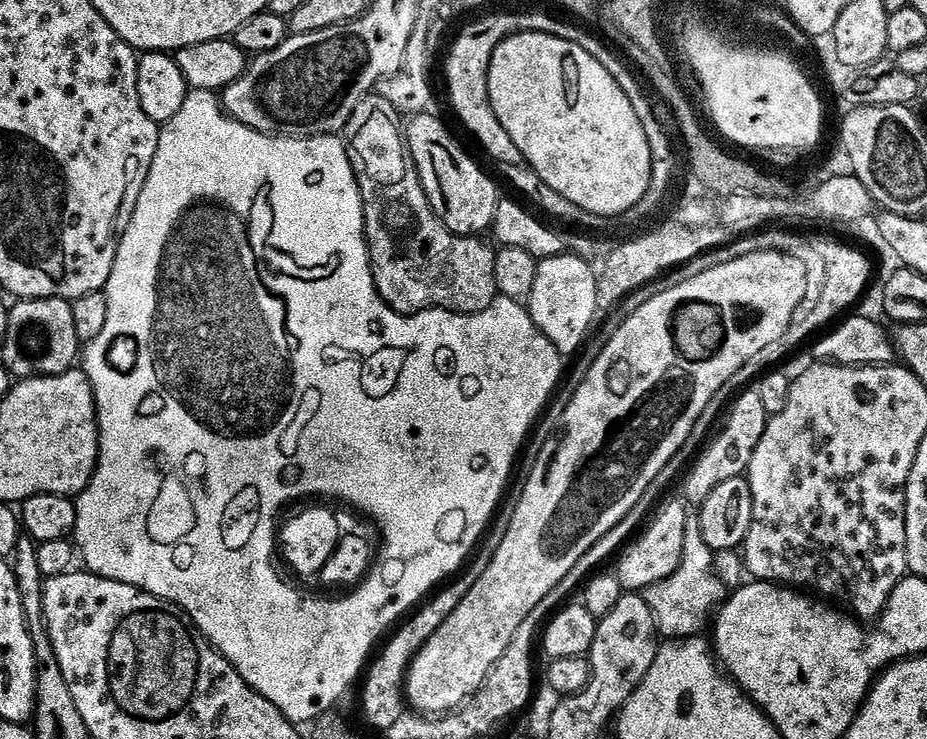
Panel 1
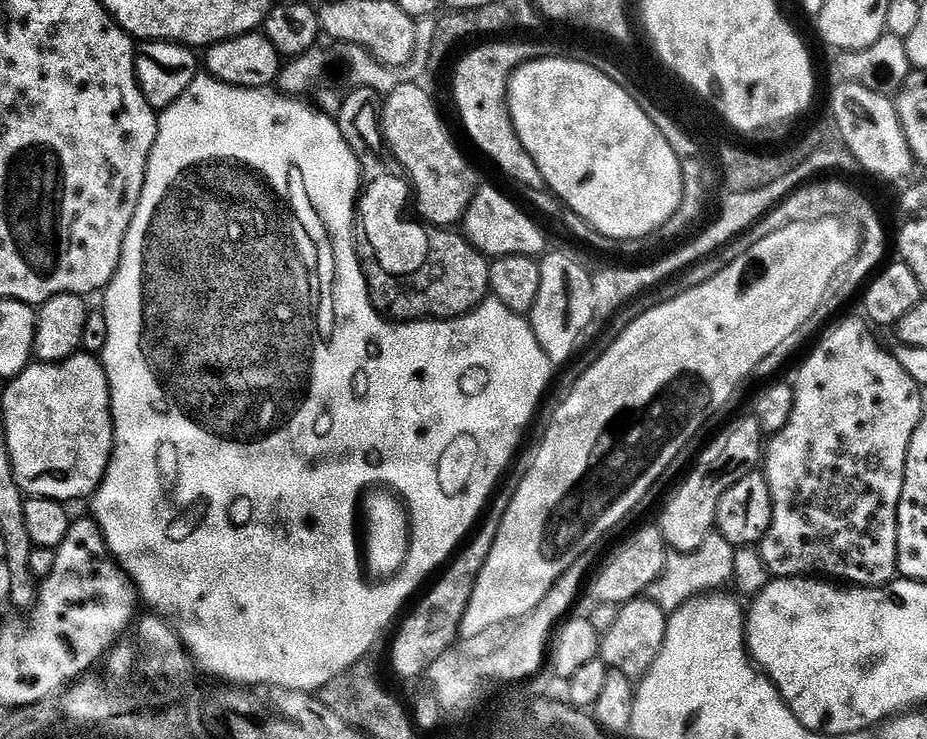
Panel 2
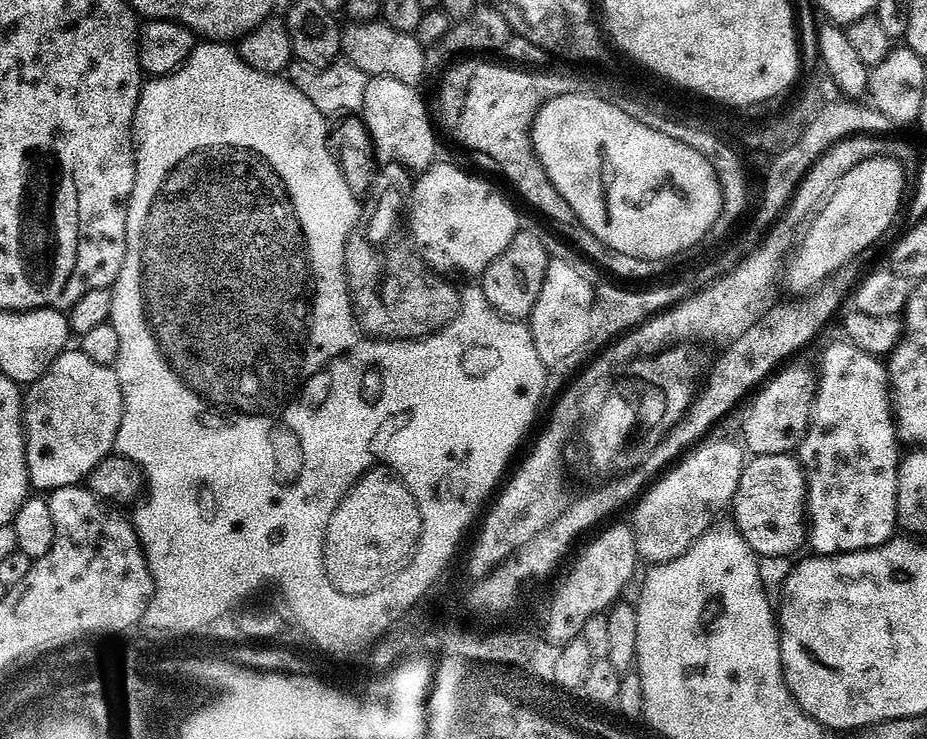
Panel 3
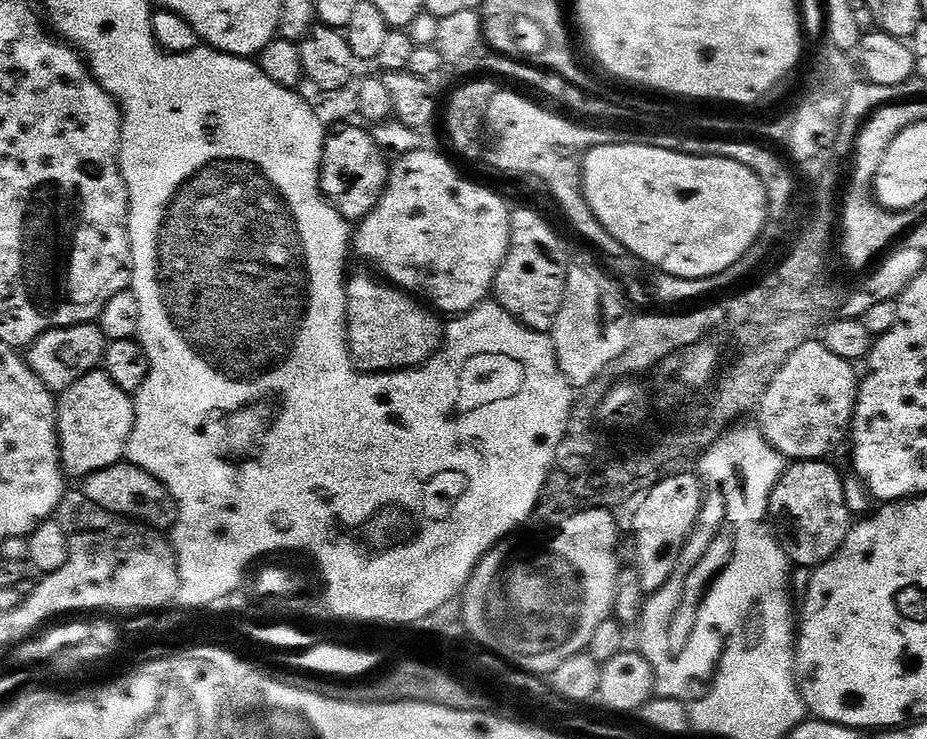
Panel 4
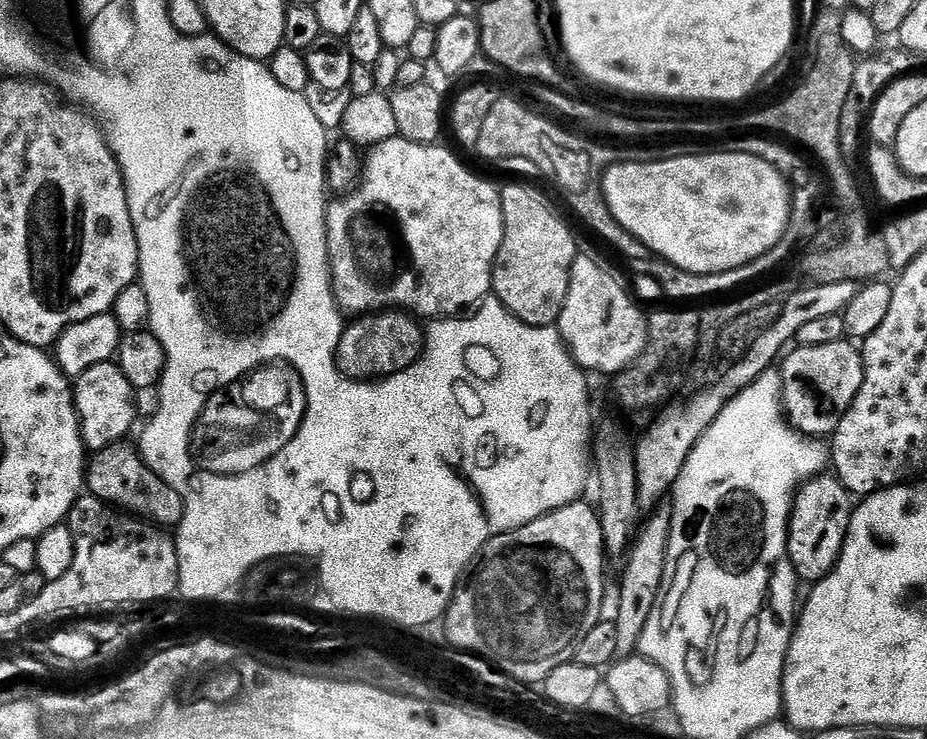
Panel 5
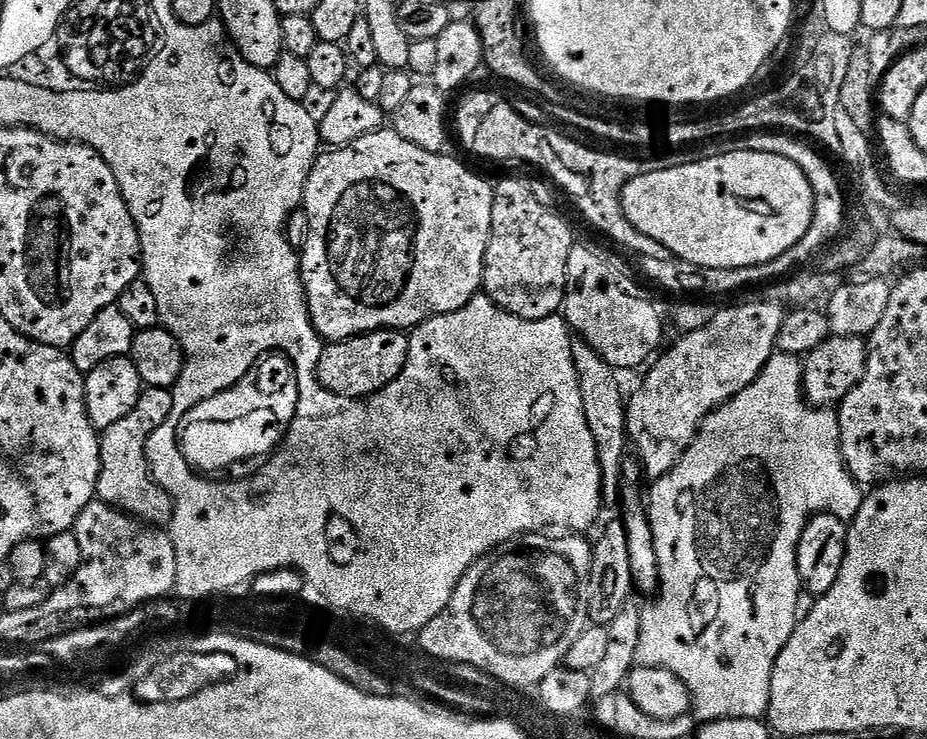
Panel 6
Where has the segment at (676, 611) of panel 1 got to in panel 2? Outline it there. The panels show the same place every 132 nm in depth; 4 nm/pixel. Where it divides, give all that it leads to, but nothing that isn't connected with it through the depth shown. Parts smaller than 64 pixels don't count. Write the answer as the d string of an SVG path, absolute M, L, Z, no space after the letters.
M713 534L692 552L673 551L664 564L662 574L649 586L646 596L666 614L676 612L697 596L711 594L732 584L736 548L725 536Z

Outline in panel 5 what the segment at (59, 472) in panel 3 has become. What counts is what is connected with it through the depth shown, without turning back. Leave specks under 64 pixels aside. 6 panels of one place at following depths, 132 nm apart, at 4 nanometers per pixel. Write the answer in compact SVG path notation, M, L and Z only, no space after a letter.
M116 362L90 366L90 370L78 377L74 384L76 415L80 417L80 433L84 435L85 445L89 449L108 448L127 437L124 435L136 420L136 396L137 389L132 387Z

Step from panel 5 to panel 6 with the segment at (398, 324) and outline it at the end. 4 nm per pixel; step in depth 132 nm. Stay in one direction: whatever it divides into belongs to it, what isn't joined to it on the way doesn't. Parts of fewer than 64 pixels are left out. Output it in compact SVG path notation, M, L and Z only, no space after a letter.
M380 328L377 332L367 332L361 336L353 336L350 340L325 343L320 349L316 362L316 378L323 388L330 390L335 396L350 398L351 400L367 400L369 396L374 396L386 386L390 386L390 382L394 382L398 378L398 374L402 374L408 357L409 339L410 336L407 331L395 328Z

